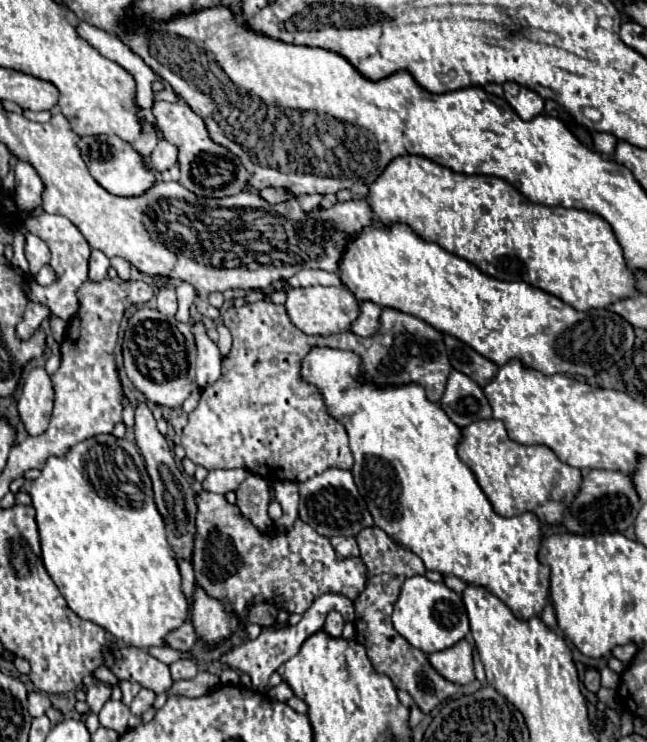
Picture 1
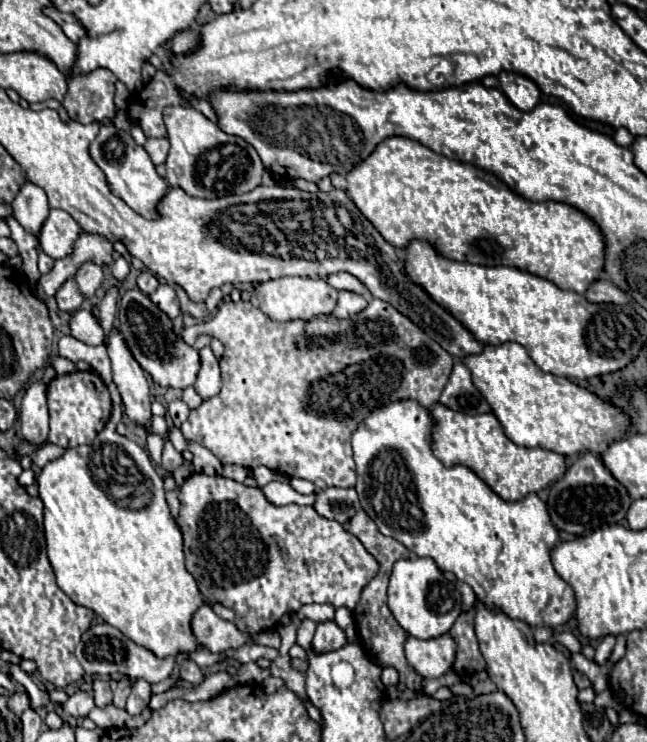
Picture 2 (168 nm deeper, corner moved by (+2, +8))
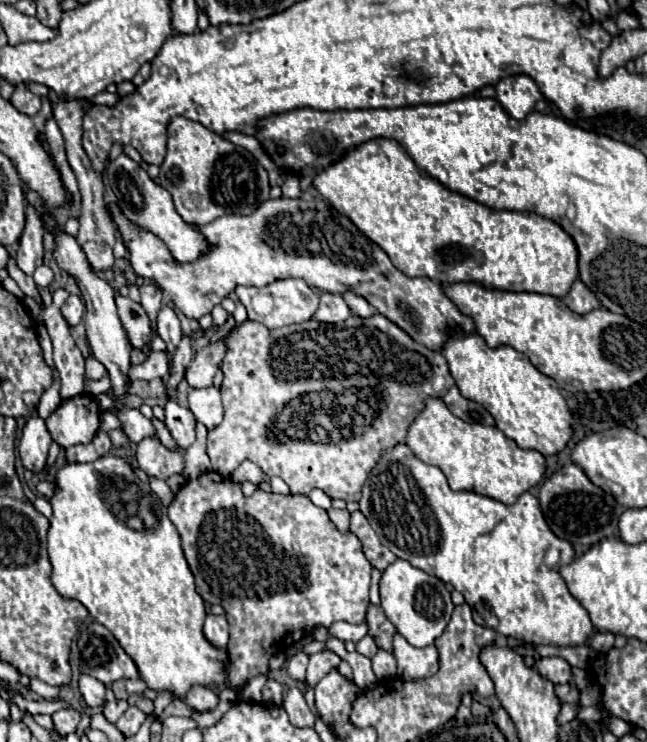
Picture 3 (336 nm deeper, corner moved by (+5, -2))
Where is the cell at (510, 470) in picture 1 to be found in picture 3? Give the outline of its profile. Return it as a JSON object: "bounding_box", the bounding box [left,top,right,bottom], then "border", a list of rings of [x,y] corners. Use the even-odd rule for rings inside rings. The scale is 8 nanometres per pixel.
{"bounding_box":[407,398,547,506],"border":[[[441,398],[427,400],[419,420],[409,428],[407,446],[425,464],[439,466],[453,490],[471,490],[507,506],[515,504],[515,500],[529,488],[543,482],[547,472],[543,454],[537,450],[521,450],[497,426],[463,422],[447,410]]]}

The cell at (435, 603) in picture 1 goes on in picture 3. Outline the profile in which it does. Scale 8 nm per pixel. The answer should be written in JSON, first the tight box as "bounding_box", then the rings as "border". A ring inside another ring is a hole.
{"bounding_box":[379,560,453,648],"border":[[[397,560],[381,574],[379,592],[385,616],[397,628],[397,632],[415,648],[431,646],[451,622],[453,602],[445,584],[439,578],[411,566],[407,560]]]}

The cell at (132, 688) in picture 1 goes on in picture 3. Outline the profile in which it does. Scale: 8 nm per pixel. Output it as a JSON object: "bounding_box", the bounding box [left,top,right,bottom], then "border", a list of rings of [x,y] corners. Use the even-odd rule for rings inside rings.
{"bounding_box":[103,700,129,724],"border":[[[111,700],[111,702],[105,702],[105,706],[103,706],[103,714],[105,714],[105,718],[107,718],[109,722],[115,724],[127,708],[129,708],[127,700]]]}

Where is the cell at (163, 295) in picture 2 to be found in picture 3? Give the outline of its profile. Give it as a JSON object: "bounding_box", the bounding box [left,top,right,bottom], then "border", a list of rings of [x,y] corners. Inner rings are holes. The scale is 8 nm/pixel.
{"bounding_box":[157,306,183,350],"border":[[[161,306],[159,314],[157,314],[157,334],[167,342],[167,350],[175,350],[177,344],[181,342],[183,334],[181,334],[181,326],[179,326],[179,318],[173,312],[173,308],[169,306]]]}

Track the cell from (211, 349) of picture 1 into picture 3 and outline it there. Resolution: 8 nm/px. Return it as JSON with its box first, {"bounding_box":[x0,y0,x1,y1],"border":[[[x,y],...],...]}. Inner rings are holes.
{"bounding_box":[189,386,223,428],"border":[[[215,386],[191,390],[189,394],[189,408],[195,414],[199,422],[203,422],[207,428],[217,426],[223,420],[223,408],[221,408],[221,392]]]}

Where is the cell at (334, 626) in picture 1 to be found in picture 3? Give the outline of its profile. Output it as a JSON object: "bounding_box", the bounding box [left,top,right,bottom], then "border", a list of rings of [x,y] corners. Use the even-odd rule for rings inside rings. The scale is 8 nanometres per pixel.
{"bounding_box":[307,650,341,686],"border":[[[321,650],[317,654],[311,654],[307,666],[307,684],[315,686],[331,668],[337,668],[339,662],[341,658],[331,650]]]}

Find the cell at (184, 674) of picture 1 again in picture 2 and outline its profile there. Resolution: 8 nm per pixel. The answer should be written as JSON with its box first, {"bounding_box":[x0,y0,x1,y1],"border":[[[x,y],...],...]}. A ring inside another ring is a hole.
{"bounding_box":[180,660,204,686],"border":[[[188,660],[188,662],[184,662],[182,664],[182,670],[180,670],[180,678],[182,680],[186,680],[186,682],[190,682],[192,686],[200,686],[202,682],[204,682],[204,672],[196,666],[196,662],[192,662],[192,660]]]}

